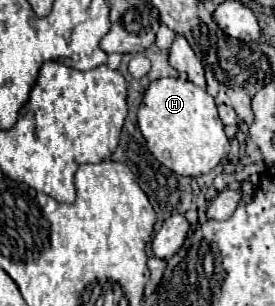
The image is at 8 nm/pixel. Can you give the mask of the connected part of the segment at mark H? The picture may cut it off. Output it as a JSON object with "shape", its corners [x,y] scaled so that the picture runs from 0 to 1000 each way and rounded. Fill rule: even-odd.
{"shape":[[[585,255],[564,261],[527,314],[520,333],[505,346],[498,366],[498,405],[513,438],[535,458],[535,484],[542,497],[615,556],[629,556],[651,575],[738,575],[760,569],[825,503],[833,490],[833,451],[818,444],[818,412],[789,373],[789,340],[775,333],[775,320],[753,307],[753,294],[709,281],[702,268],[658,261],[658,255]]]}

